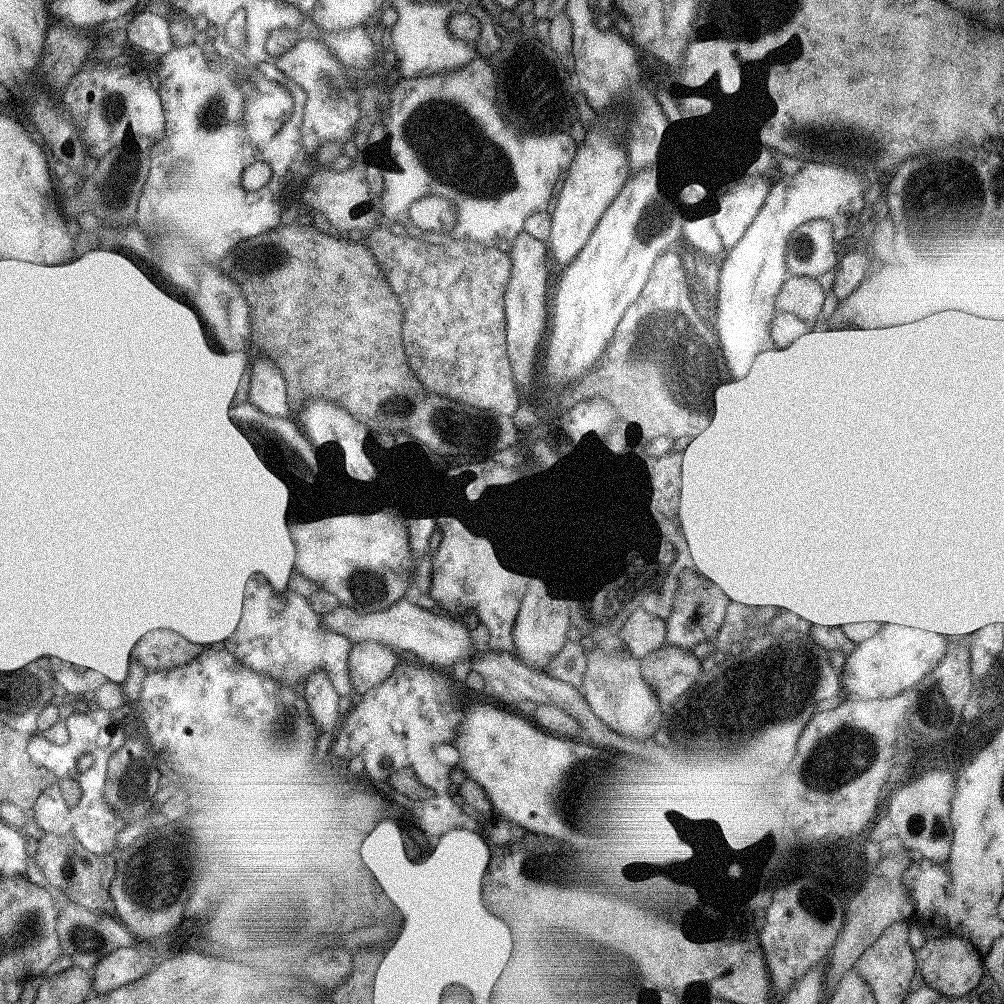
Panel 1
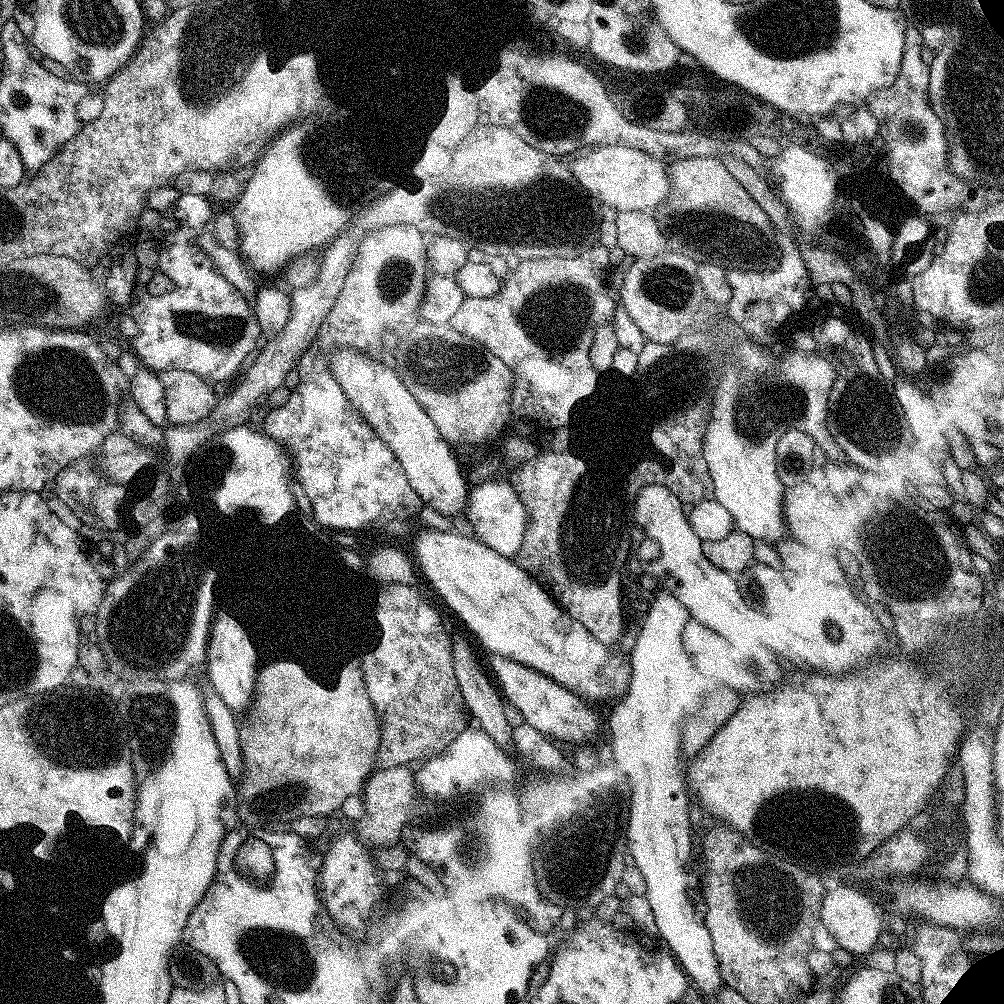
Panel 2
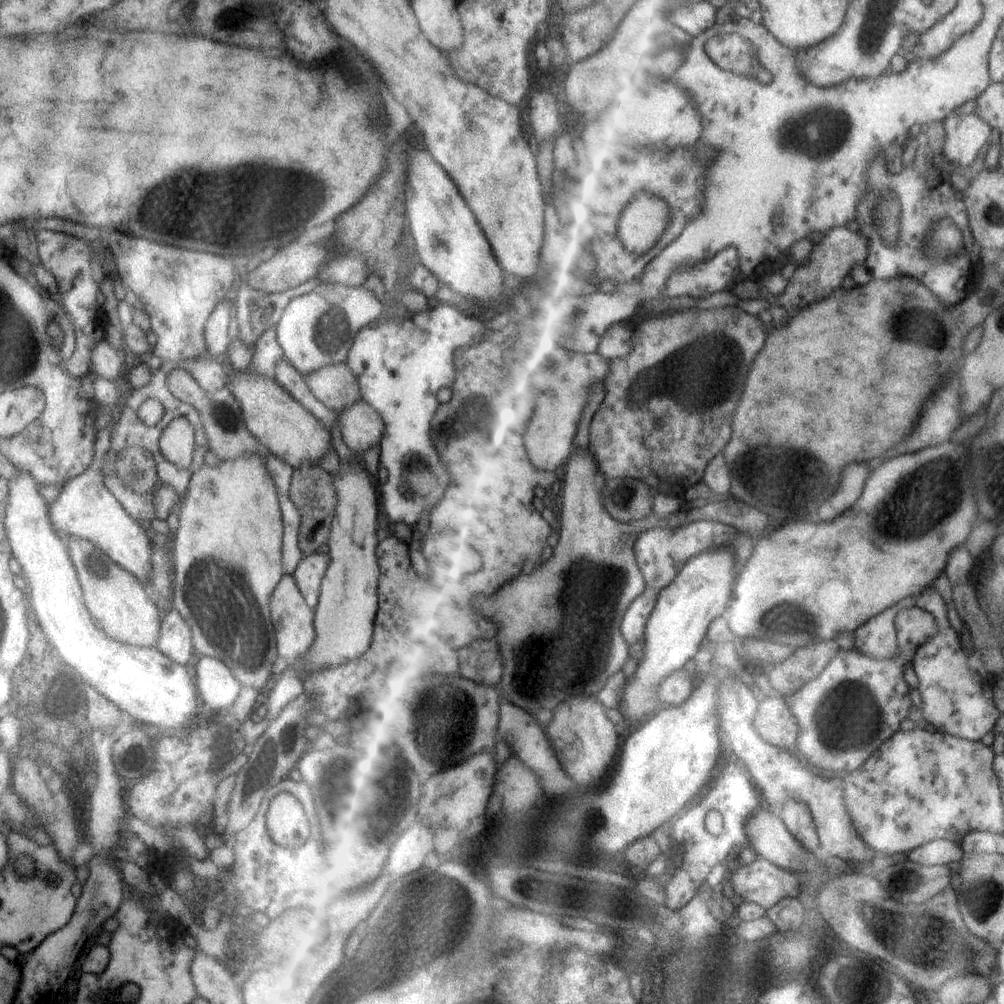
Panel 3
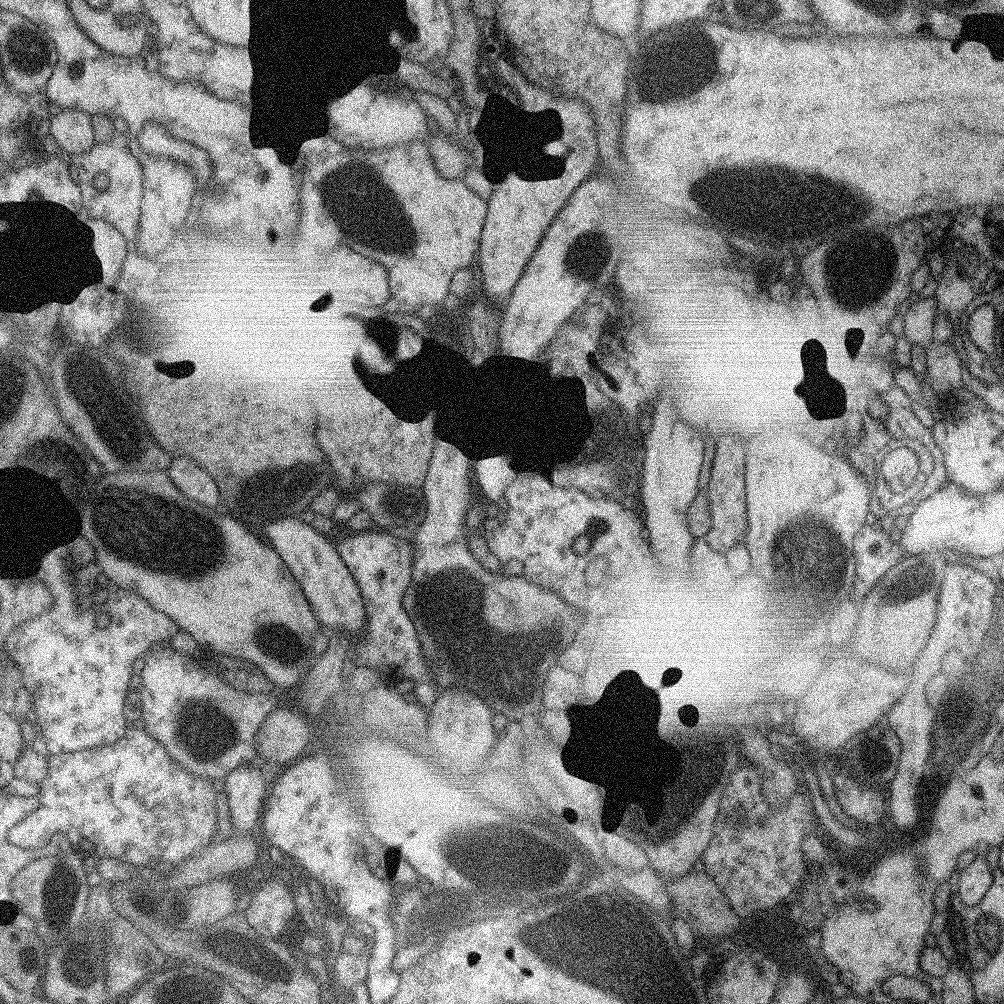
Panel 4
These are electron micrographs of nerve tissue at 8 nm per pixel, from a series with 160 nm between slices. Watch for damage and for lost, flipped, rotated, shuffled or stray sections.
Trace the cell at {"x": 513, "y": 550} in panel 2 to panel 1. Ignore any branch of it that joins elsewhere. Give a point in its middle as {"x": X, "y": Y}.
{"x": 589, "y": 422}

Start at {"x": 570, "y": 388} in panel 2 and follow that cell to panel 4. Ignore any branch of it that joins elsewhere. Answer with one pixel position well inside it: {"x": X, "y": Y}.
{"x": 556, "y": 531}

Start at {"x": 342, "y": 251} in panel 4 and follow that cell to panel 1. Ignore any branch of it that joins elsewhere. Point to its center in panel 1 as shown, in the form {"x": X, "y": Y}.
{"x": 435, "y": 213}

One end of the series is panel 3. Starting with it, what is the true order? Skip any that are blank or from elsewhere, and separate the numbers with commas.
3, 4, 1, 2

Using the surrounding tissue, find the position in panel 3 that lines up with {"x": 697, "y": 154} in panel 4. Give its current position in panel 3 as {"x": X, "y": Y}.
{"x": 337, "y": 160}

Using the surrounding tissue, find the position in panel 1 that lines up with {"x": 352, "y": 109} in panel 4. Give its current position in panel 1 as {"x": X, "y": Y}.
{"x": 439, "y": 39}

